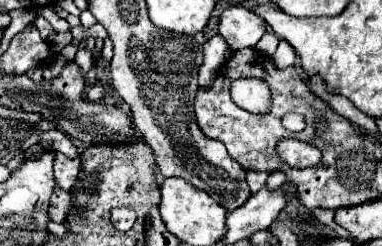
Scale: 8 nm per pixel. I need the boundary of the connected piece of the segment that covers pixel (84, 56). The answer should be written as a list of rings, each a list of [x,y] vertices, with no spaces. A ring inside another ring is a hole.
[[[86,48],[78,50],[74,61],[80,66],[82,74],[85,77],[90,68],[92,67],[93,53]]]

